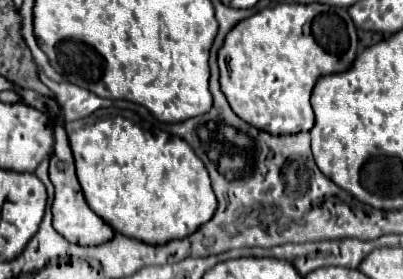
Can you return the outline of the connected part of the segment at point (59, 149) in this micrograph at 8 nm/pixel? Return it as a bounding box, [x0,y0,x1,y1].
[49,120,113,246]

